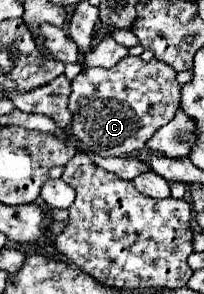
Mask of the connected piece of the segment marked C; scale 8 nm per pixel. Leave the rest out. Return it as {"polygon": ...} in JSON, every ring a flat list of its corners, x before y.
{"polygon":[[124,56,114,68,84,68,72,80,72,94,70,94,70,112,74,114,70,124,70,134,84,144,86,150,96,152,100,156,126,156,144,150,146,142,154,136,158,128,168,124,176,110,180,108,180,90,182,84,176,80,176,72,152,58,144,62,140,56]]}

